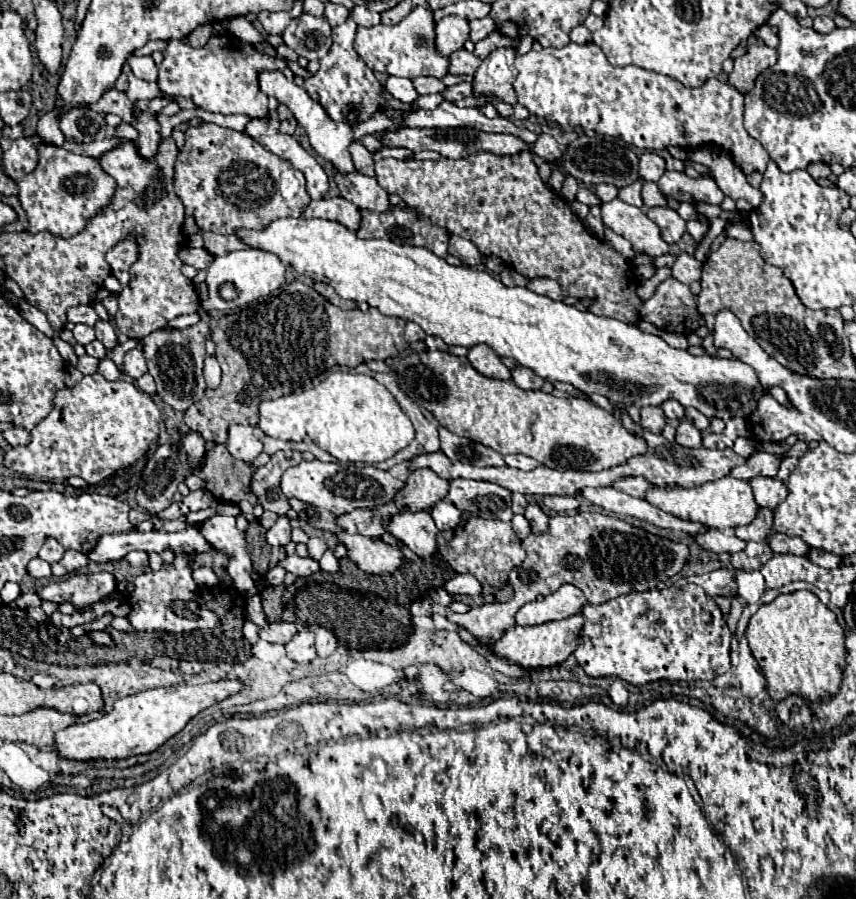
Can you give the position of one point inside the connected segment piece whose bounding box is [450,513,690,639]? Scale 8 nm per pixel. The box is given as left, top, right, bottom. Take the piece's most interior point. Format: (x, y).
(606, 557)

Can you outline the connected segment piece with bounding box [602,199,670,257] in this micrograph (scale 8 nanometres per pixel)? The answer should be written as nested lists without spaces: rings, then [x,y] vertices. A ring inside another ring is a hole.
[[[620,199],[602,203],[602,221],[614,233],[628,239],[634,251],[648,253],[652,257],[660,257],[668,253],[668,243],[662,241],[660,229],[654,221],[650,221],[642,209],[632,207]]]

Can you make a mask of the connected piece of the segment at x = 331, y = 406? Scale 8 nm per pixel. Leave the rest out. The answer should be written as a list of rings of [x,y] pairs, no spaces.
[[[334,371],[308,391],[266,400],[259,405],[259,418],[258,427],[266,435],[284,441],[302,441],[308,437],[338,461],[378,463],[414,439],[414,427],[392,393],[374,377],[358,373]]]

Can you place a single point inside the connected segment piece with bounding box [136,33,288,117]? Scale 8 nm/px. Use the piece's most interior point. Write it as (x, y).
(222, 77)

